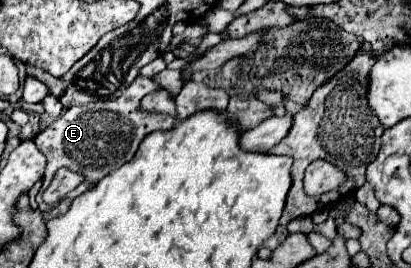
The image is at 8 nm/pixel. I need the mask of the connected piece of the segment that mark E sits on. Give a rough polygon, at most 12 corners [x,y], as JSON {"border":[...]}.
{"border":[[138,77],[114,101],[66,109],[34,143],[47,188],[60,167],[92,183],[128,163],[174,117],[142,113],[158,85]]}

